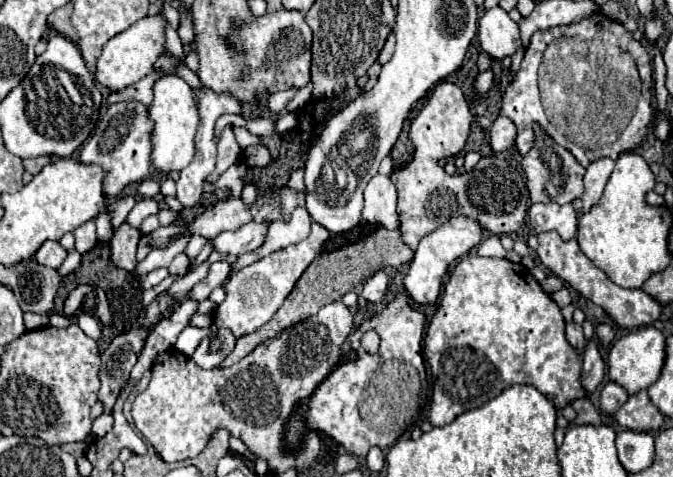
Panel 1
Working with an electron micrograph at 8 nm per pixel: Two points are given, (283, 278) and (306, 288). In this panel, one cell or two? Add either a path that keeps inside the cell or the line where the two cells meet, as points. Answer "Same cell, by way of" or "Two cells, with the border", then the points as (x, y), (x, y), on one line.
Two cells, with the border (236, 339), (253, 333), (257, 329), (262, 329), (263, 325), (271, 321), (295, 288), (297, 281), (306, 272), (307, 267), (323, 252)

